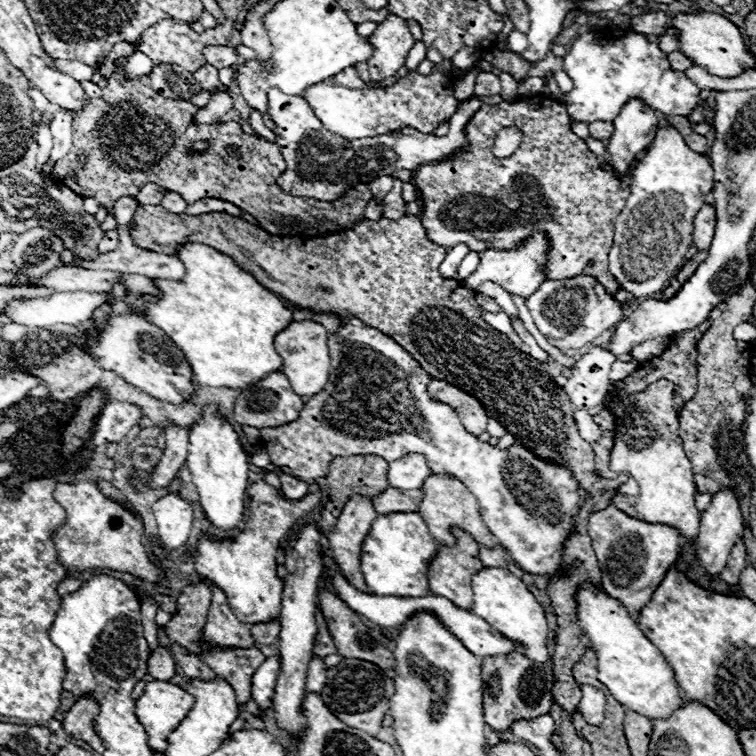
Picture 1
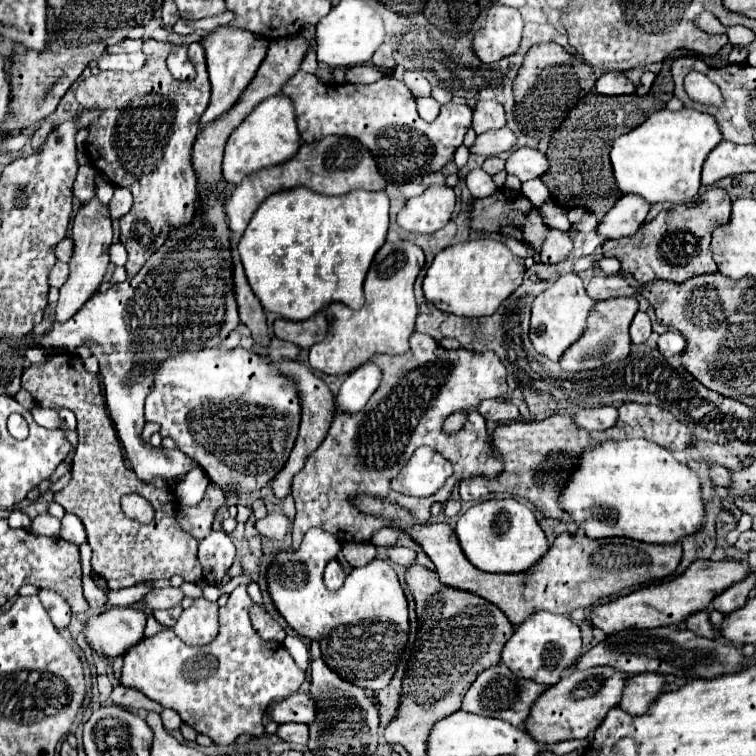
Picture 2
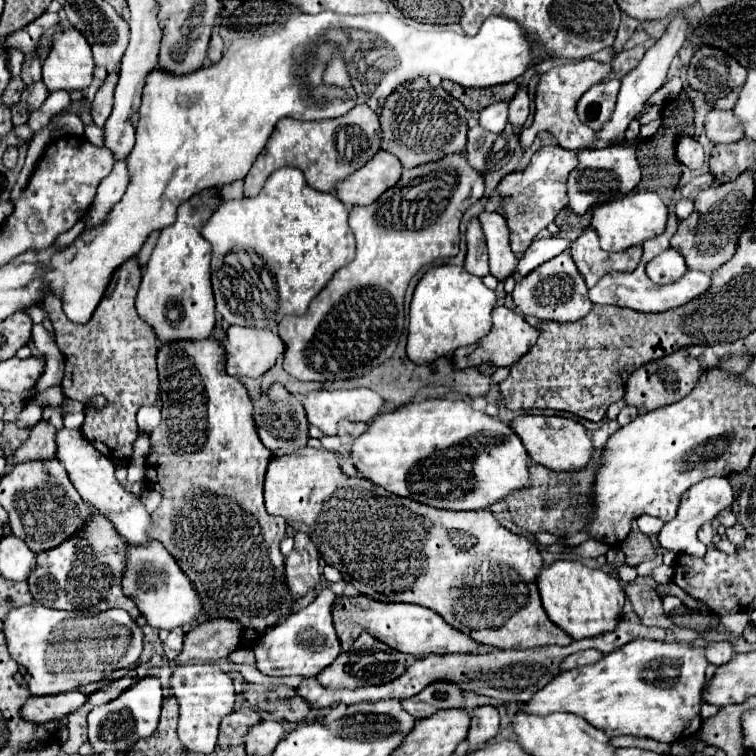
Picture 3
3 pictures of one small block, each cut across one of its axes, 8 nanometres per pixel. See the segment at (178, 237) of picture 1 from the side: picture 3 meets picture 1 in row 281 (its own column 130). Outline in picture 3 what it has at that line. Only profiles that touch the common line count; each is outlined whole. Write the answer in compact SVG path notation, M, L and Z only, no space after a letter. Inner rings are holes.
M128 258L116 272L102 296L98 308L94 310L88 324L70 322L64 316L62 300L58 294L50 292L42 300L44 310L48 312L56 344L64 358L64 396L78 400L88 406L82 434L94 444L98 452L108 456L112 462L120 464L120 458L130 458L132 442L138 438L136 412L144 404L154 404L158 398L158 372L156 372L156 334L152 326L146 324L134 306L136 292L140 286L142 268L138 258ZM102 394L106 398L104 408L90 408L90 400Z

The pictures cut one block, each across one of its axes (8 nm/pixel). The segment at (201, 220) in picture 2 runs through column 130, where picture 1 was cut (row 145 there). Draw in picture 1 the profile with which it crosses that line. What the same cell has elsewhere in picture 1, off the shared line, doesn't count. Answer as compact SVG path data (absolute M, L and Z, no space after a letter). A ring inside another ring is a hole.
M270 88L268 116L276 124L276 144L280 146L282 158L286 162L286 170L278 180L278 188L290 196L334 202L356 184L368 184L374 178L392 176L402 168L416 170L422 164L442 162L468 143L464 128L481 105L482 102L476 97L461 101L460 108L452 114L448 134L440 138L416 132L414 128L404 128L400 132L372 136L368 140L344 140L342 136L336 136L324 128L302 96L286 96L278 88Z

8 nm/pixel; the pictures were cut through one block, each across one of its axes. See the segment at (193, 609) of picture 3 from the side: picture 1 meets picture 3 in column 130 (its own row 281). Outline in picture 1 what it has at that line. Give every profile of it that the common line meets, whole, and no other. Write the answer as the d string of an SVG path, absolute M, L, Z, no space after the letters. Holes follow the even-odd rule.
M572 276L564 280L546 280L526 298L526 306L534 318L536 328L548 342L560 350L580 350L590 346L602 332L610 330L624 318L622 304L606 292L594 276Z

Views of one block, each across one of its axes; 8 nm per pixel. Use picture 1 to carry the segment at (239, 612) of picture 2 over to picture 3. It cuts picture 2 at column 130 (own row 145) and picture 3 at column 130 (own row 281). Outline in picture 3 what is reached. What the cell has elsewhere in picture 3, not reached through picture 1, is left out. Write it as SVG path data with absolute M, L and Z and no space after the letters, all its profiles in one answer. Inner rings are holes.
M40 604L14 608L2 628L12 658L30 674L28 688L34 696L76 690L110 678L118 670L134 670L138 666L144 648L144 632L128 612L106 610L92 614L38 606Z

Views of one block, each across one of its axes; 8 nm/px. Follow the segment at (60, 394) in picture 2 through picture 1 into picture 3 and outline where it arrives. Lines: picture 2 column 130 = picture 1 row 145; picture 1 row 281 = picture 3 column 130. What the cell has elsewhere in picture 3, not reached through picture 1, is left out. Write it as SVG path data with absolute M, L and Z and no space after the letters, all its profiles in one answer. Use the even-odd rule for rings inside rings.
M90 508L88 522L68 540L52 550L38 554L38 566L30 574L28 584L36 602L56 610L76 612L104 612L110 608L124 608L134 620L140 616L134 600L122 592L122 576L128 566L126 540L116 534L114 524Z

